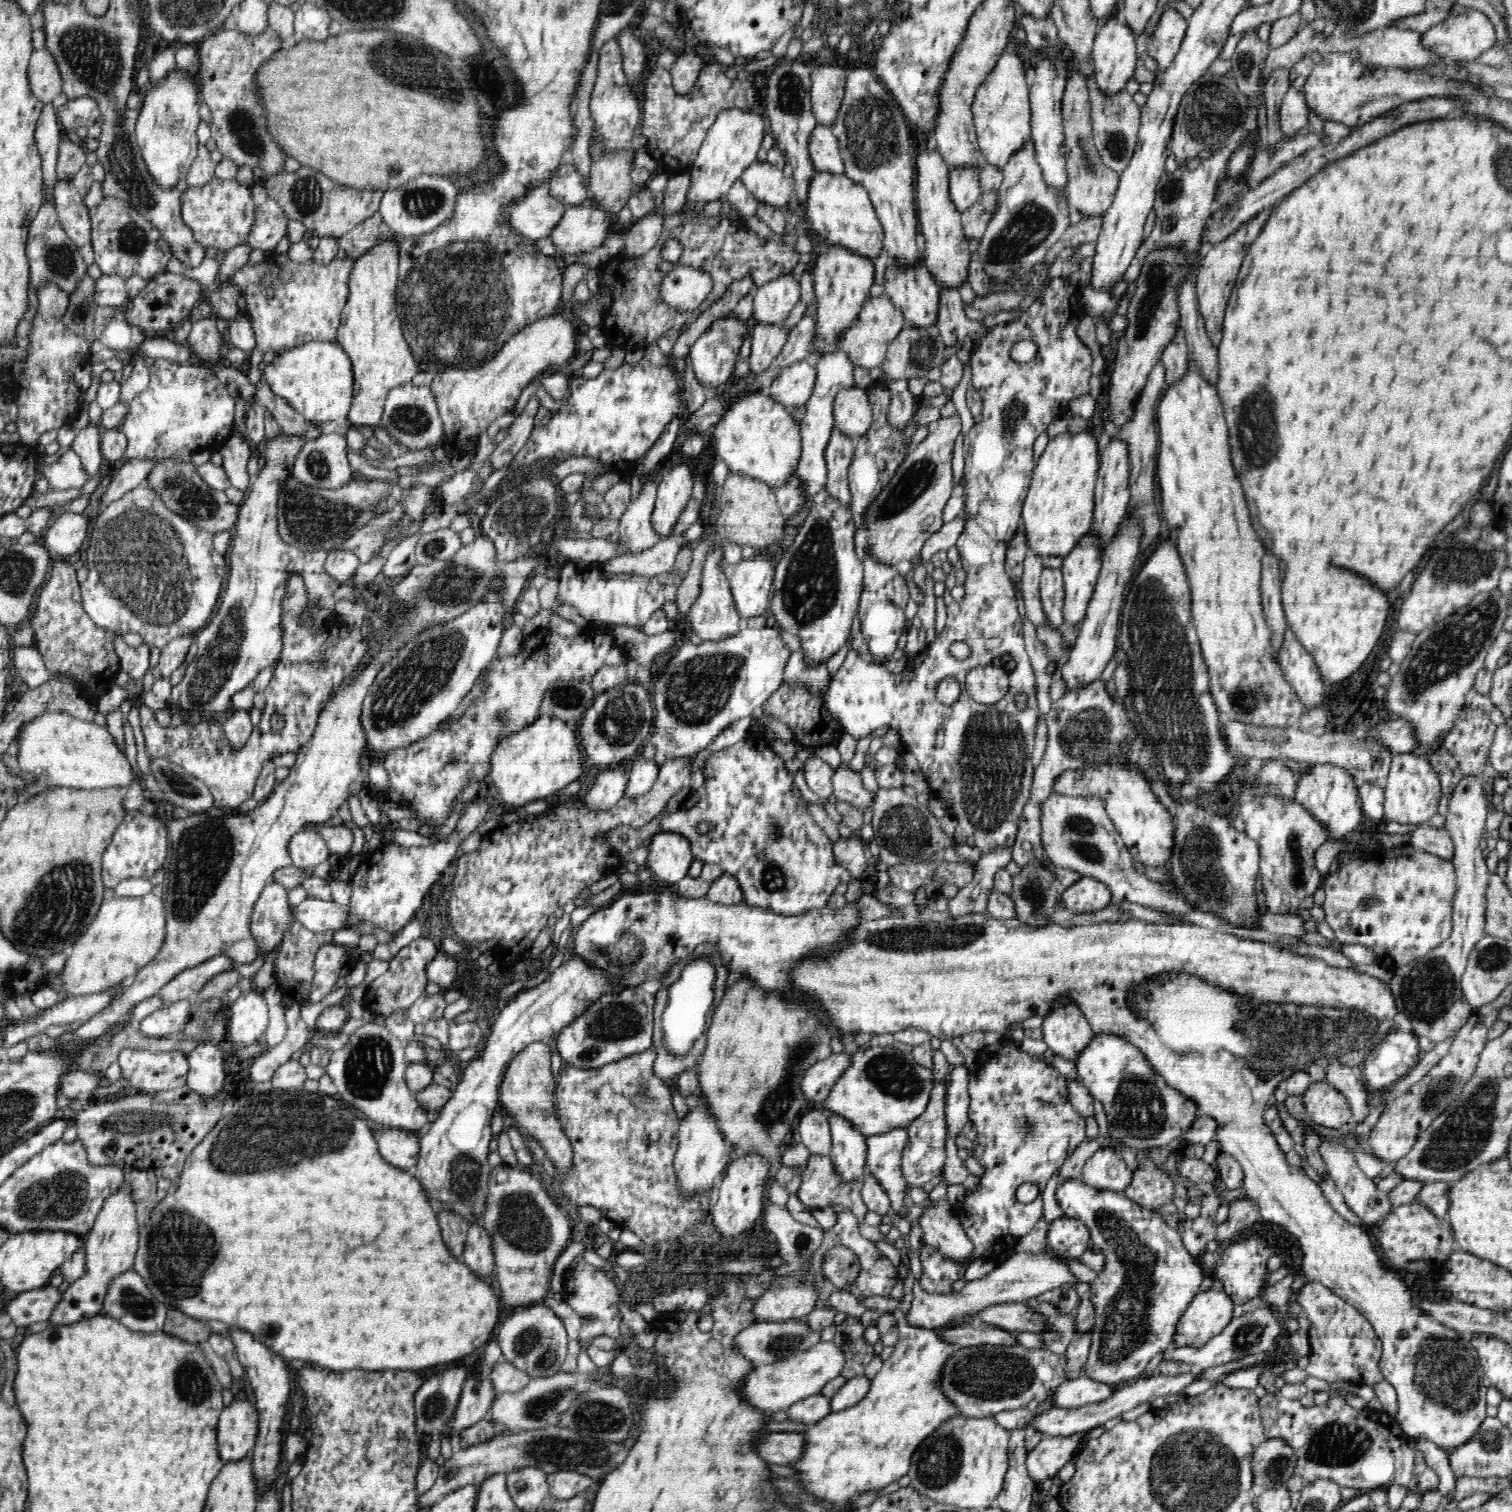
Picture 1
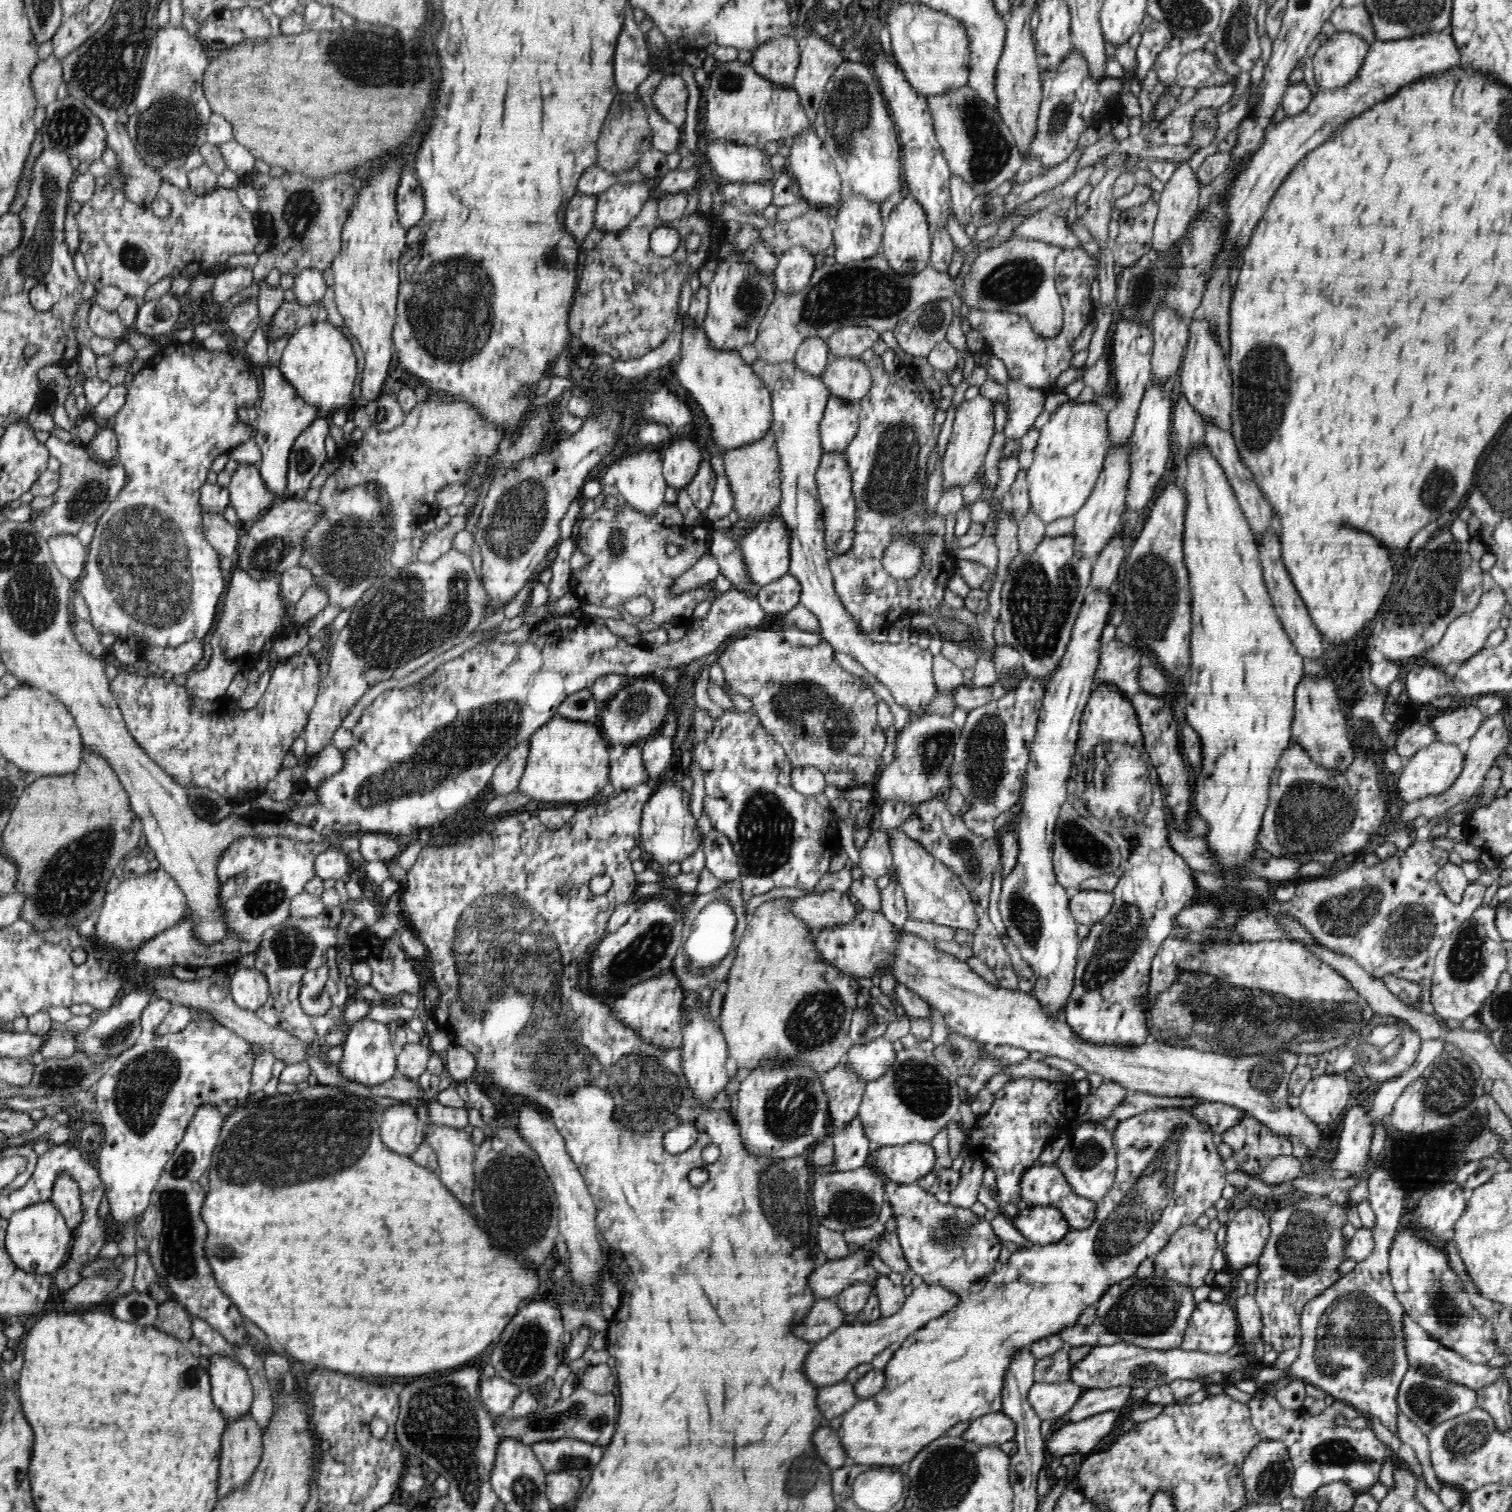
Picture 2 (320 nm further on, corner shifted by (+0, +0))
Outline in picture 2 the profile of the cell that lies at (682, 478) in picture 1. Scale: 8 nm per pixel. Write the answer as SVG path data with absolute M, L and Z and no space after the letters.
M682 433L674 435L662 447L663 474L669 487L684 488L698 474L702 464L702 450Z

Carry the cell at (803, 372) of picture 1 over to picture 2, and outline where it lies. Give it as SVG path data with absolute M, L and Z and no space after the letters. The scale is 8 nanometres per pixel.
M808 337L795 352L794 363L800 370L814 376L821 376L830 358L828 343L820 337Z

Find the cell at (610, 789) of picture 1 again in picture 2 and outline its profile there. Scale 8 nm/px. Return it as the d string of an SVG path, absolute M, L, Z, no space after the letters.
M614 745L609 750L610 784L618 792L647 780L642 749L636 745Z

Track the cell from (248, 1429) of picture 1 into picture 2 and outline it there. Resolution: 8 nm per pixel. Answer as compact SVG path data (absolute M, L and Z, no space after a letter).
M211 1354L208 1358L214 1404L222 1410L227 1425L231 1425L251 1410L254 1388L245 1368L232 1357Z

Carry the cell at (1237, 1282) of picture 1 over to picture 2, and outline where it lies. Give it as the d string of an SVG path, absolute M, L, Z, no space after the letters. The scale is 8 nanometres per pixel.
M1247 1204L1236 1208L1236 1215L1227 1224L1221 1248L1227 1268L1242 1270L1256 1264L1270 1236L1269 1219L1261 1207Z

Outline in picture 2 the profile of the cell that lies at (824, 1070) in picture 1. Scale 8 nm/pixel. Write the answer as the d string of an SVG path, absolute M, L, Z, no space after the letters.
M884 1037L874 1038L868 1044L852 1045L844 1057L846 1067L865 1081L872 1082L886 1074L896 1061L897 1051Z

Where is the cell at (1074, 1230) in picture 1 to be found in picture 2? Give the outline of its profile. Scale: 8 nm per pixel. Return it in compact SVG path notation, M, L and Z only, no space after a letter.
M1029 1205L1014 1219L1014 1226L1034 1245L1053 1245L1071 1229L1064 1215L1056 1208Z

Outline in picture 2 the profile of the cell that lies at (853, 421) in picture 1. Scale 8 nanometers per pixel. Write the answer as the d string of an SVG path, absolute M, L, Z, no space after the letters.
M831 357L821 374L824 386L843 404L857 406L871 387L871 374L862 358Z

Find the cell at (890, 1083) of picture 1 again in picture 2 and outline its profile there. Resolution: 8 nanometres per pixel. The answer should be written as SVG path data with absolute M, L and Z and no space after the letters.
M914 1046L903 1048L896 1054L896 1061L884 1076L867 1082L859 1106L860 1120L871 1150L883 1146L905 1145L910 1142L927 1142L950 1120L960 1121L960 1094L956 1075L933 1054Z

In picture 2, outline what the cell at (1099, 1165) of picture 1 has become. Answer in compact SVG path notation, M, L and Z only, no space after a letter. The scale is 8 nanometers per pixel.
M1086 1121L1075 1125L1073 1134L1054 1164L1063 1172L1076 1194L1094 1201L1100 1200L1114 1184L1118 1166L1112 1135L1102 1123Z

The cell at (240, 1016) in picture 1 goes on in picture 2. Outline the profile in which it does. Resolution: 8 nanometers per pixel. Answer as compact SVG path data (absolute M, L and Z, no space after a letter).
M240 968L231 976L230 990L238 1007L255 1012L267 1001L268 979L255 968Z

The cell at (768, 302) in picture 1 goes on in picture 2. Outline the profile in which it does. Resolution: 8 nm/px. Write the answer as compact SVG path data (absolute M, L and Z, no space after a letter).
M800 245L786 251L777 262L772 281L776 293L795 293L802 290L816 270L814 254Z

